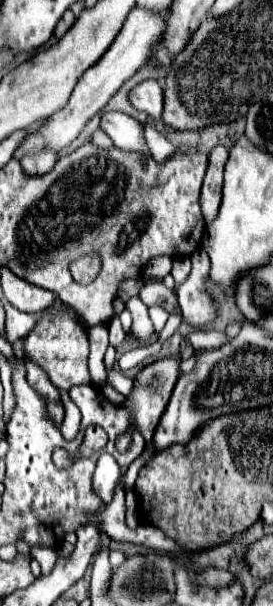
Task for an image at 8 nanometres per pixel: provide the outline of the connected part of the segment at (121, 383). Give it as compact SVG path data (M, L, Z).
M109 368L107 372L105 372L105 382L103 382L103 386L113 386L117 392L121 392L121 394L129 394L129 390L131 390L131 380L127 380L119 370L115 370L115 368Z

